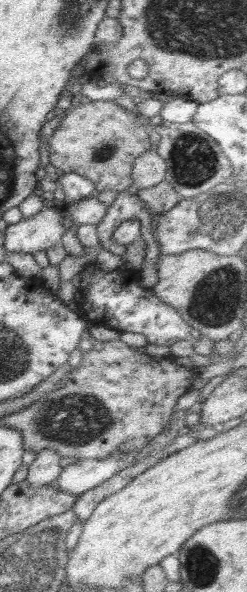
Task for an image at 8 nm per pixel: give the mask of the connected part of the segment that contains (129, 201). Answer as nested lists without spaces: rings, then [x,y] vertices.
[[[121,191],[113,203],[107,207],[105,217],[96,224],[99,242],[105,250],[109,250],[117,256],[125,255],[126,247],[119,246],[113,240],[113,232],[125,220],[139,220],[149,222],[153,218],[153,209],[147,207],[145,201],[141,201],[137,195]]]

